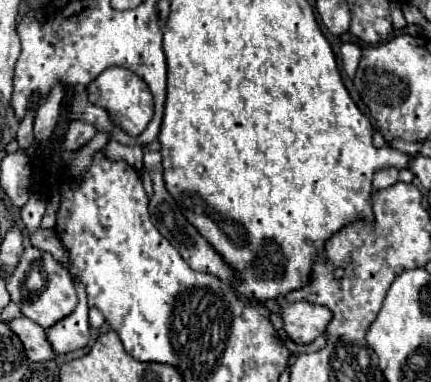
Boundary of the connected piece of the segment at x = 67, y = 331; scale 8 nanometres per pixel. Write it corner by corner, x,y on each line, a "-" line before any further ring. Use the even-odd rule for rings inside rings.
75,282
75,288
79,294
77,310
47,330
47,338
57,354
81,350
89,342
89,306
85,288
81,286
81,282

